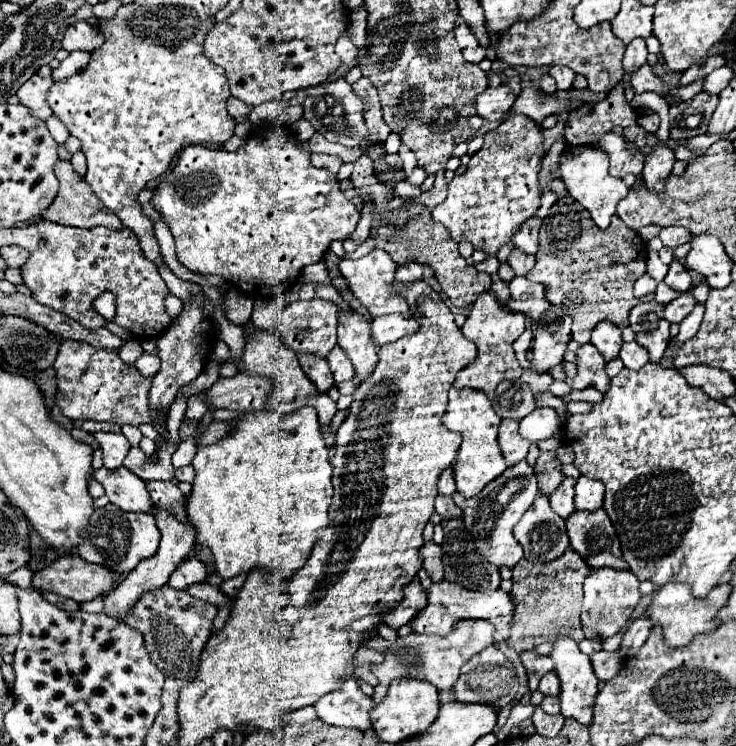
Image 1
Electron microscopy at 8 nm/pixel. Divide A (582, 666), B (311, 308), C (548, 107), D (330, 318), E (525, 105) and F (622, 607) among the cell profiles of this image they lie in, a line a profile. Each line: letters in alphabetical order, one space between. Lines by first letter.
A
B D
C E
F

